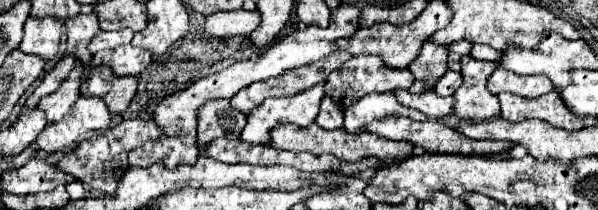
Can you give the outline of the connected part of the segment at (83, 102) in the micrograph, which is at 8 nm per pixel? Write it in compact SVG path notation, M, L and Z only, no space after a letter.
M80 97L62 121L48 123L44 127L36 139L36 145L46 153L62 153L64 149L70 149L72 143L76 143L82 135L108 131L110 121L112 115L102 99Z

